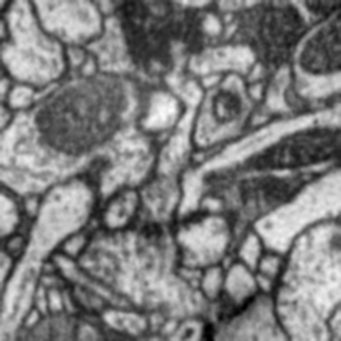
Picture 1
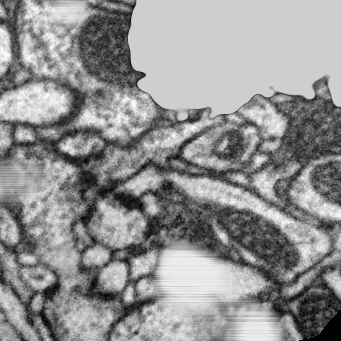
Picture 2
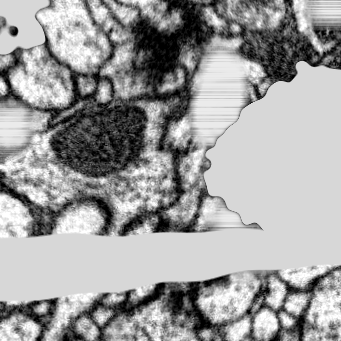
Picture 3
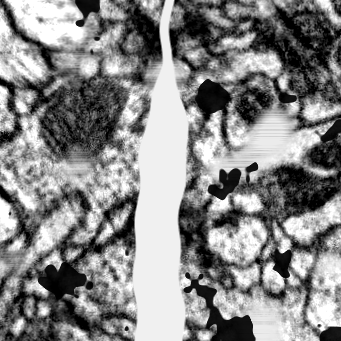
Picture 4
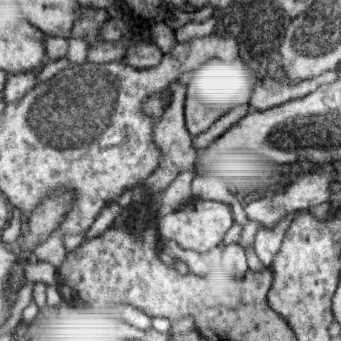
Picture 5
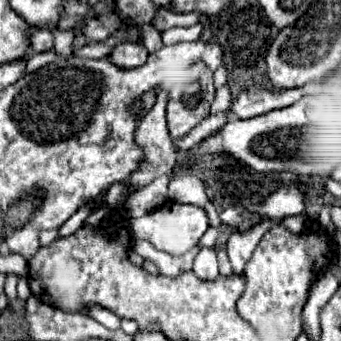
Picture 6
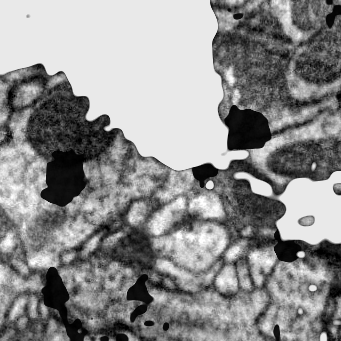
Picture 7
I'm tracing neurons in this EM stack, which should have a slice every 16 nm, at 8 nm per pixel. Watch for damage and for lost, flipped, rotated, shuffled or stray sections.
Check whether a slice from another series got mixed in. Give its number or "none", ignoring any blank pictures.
none

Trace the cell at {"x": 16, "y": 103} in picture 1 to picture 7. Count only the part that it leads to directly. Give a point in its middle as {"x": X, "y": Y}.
{"x": 27, "y": 93}

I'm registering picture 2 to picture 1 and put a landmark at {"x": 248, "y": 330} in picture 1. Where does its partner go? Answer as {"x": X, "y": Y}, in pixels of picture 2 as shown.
{"x": 83, "y": 318}

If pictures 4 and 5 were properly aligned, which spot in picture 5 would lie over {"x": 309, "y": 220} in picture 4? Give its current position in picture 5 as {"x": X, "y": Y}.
{"x": 275, "y": 204}

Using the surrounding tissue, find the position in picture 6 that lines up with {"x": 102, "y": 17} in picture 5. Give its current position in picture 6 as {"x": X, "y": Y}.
{"x": 90, "y": 15}

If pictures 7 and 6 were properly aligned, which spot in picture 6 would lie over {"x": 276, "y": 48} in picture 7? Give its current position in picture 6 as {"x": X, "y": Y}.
{"x": 259, "y": 32}

